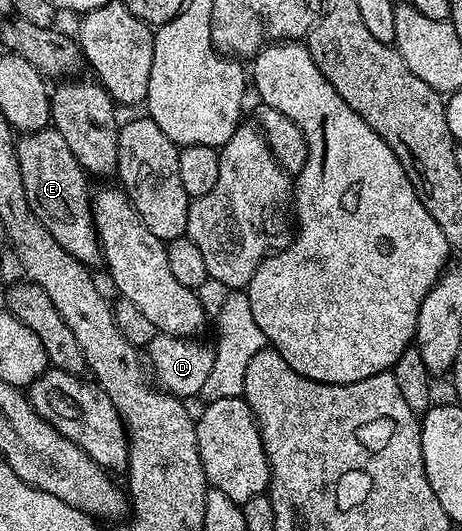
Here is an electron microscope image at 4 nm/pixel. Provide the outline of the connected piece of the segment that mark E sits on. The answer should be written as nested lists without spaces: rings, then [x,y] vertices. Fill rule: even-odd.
[[[47,128],[21,135],[17,139],[17,143],[20,178],[24,180],[24,196],[28,196],[28,204],[32,208],[32,212],[36,212],[40,224],[44,224],[44,228],[48,228],[52,240],[56,240],[56,244],[60,244],[60,248],[64,248],[64,252],[68,252],[68,256],[72,256],[87,268],[94,268],[97,262],[99,265],[100,243],[98,230],[94,227],[92,190],[91,187],[86,187],[88,175],[76,160],[76,156],[72,156],[72,151],[69,150],[64,136],[60,136],[60,132],[56,132],[52,128]]]

